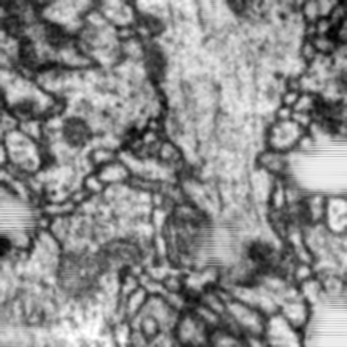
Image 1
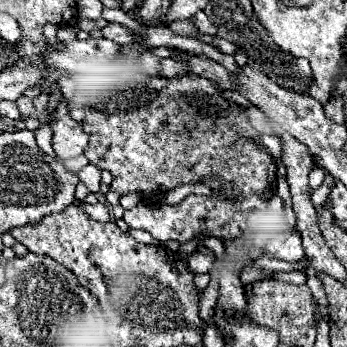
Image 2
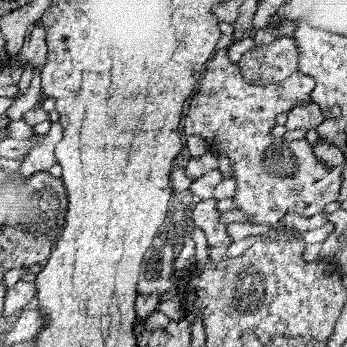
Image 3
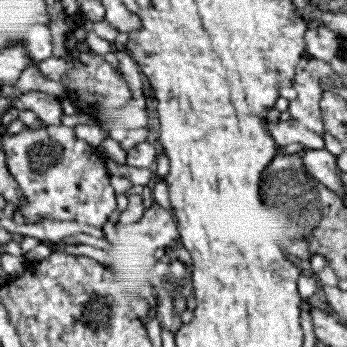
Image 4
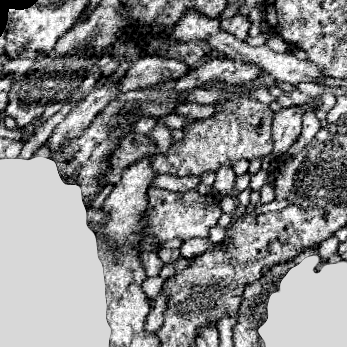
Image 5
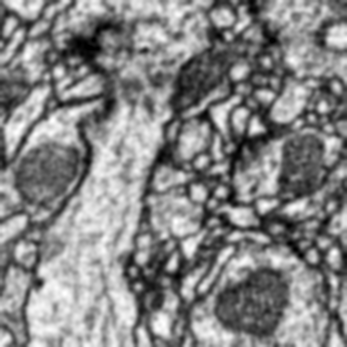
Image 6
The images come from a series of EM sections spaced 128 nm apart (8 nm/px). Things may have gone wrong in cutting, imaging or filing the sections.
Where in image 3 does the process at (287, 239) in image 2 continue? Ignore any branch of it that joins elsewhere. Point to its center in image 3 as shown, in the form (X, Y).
(17, 298)

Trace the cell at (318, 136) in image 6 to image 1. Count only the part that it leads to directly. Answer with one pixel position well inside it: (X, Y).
(102, 111)

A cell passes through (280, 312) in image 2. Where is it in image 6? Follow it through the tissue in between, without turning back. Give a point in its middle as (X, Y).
(9, 309)

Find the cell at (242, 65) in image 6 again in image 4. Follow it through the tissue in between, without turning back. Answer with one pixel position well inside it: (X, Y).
(98, 47)

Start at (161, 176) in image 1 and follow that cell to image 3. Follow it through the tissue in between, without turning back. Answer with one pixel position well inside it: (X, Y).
(204, 189)

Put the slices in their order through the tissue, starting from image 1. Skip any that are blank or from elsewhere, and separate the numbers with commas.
1, 3, 4, 6, 5, 2

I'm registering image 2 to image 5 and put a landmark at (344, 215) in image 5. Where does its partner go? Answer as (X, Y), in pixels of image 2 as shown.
(2, 215)

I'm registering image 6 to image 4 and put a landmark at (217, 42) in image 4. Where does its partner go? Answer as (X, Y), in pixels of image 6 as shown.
(133, 21)

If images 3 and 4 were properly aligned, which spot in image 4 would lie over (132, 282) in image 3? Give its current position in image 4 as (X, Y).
(199, 276)

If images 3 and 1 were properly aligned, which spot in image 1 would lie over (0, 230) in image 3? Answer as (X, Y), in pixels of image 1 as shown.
(340, 219)

